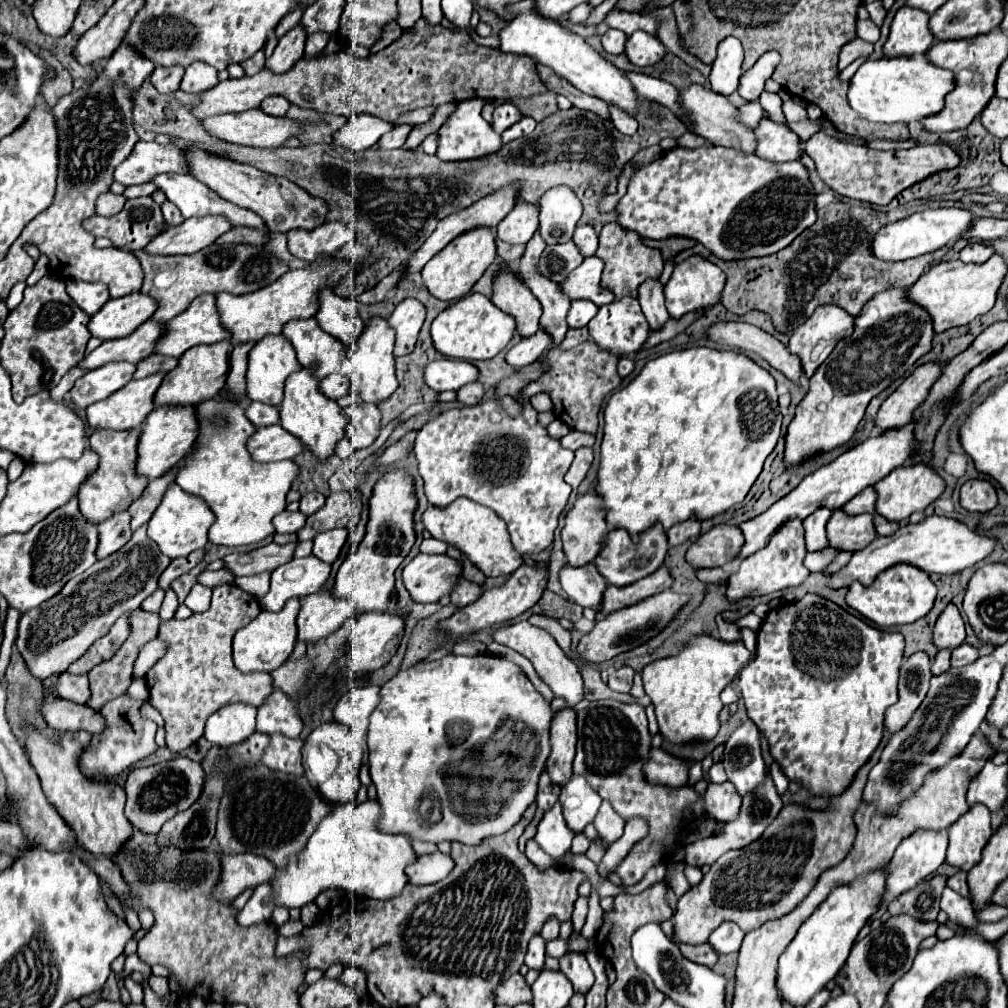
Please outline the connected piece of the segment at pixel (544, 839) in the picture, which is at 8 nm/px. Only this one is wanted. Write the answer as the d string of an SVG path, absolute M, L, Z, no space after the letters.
M554 804L554 808L550 808L540 820L534 840L546 854L560 860L570 850L572 838L574 832L566 826L566 820L562 820L562 806Z

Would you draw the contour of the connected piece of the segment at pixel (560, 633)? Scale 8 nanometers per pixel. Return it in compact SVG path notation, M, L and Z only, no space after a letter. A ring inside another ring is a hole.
M532 614L528 622L540 626L540 628L544 628L544 630L548 630L548 632L556 638L556 642L560 644L560 648L570 656L570 632L568 632L566 628L562 628L554 618L548 618L548 616L544 616L544 614Z

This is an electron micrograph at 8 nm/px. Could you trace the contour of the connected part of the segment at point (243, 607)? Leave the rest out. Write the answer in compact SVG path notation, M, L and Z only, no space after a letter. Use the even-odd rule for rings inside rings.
M220 584L212 592L212 606L206 612L192 614L186 620L172 618L160 622L158 638L166 644L166 654L146 674L150 704L164 718L166 746L174 754L204 736L206 720L218 708L238 700L260 706L272 692L272 678L268 674L244 674L234 666L232 658L232 636L260 614L258 598L236 584Z

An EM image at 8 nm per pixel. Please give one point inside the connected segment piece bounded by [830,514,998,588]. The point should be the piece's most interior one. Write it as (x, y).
(938, 544)

